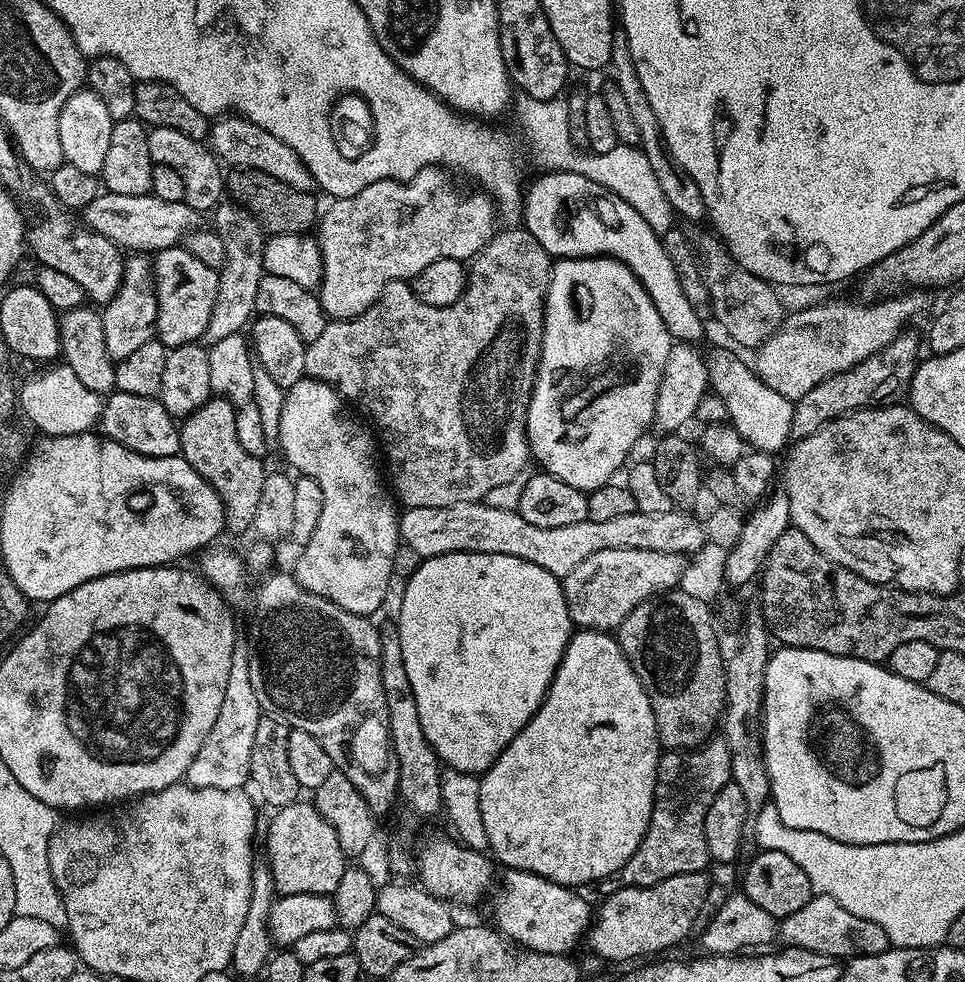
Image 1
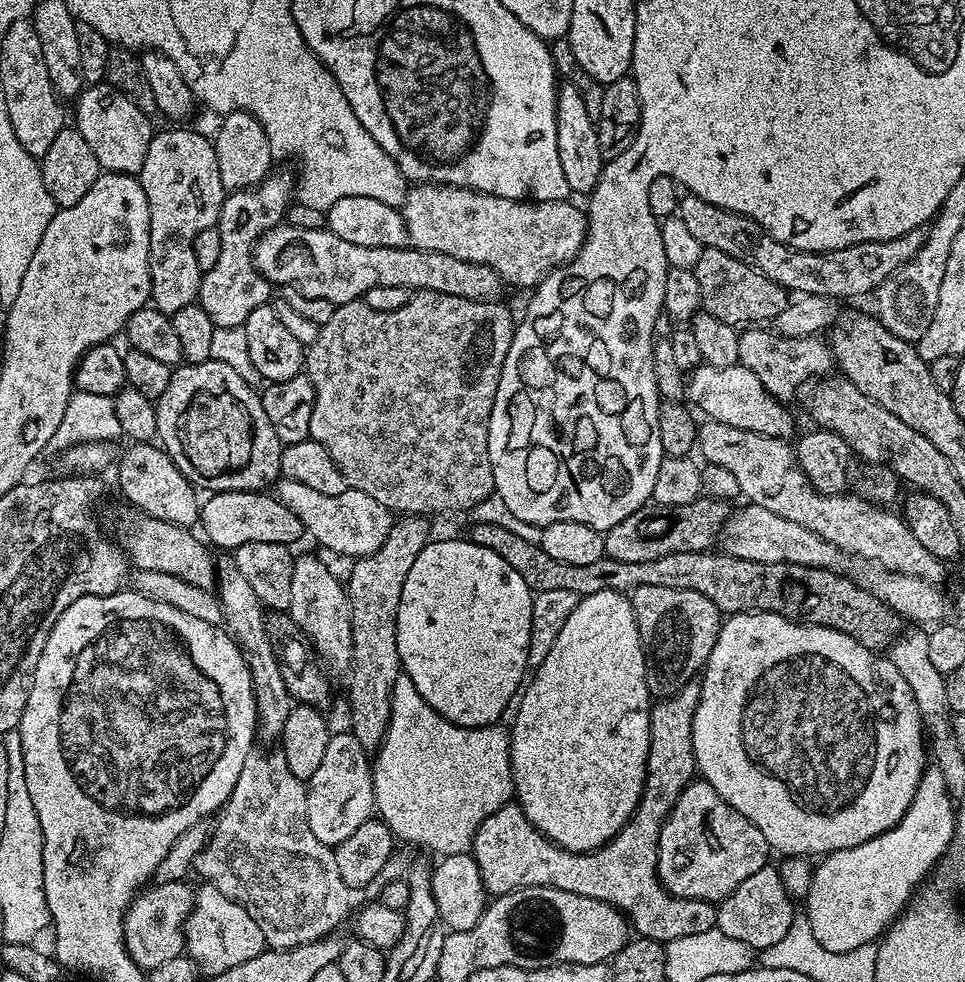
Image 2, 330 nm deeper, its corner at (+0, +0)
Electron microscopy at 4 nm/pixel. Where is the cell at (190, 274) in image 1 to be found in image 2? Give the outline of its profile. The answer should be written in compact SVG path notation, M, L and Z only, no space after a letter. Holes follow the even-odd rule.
M278 170L265 177L256 187L225 195L218 225L221 253L214 268L201 275L198 297L202 310L210 314L210 322L214 322L218 328L243 328L246 318L250 318L256 308L263 308L269 303L274 288L257 270L256 263L252 261L252 252L262 233L285 223L288 209L293 203L293 173L291 176Z

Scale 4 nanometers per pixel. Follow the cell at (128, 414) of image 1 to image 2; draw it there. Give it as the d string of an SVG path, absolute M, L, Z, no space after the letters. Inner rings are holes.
M136 442L128 447L132 448L126 449L120 460L120 492L132 503L129 505L183 528L195 525L202 507L201 501L196 501L197 489L180 473L163 447L152 442Z

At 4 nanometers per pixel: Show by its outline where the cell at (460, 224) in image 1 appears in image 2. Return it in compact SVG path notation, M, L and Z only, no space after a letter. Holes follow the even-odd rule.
M420 182L415 186L409 187L408 196L405 197L402 205L402 213L405 222L405 230L408 232L407 243L413 248L421 248L429 252L430 250L438 250L438 254L450 254L450 258L458 258L466 262L474 262L482 266L488 266L490 270L494 270L500 275L501 281L505 285L513 284L516 288L535 289L536 285L548 275L554 268L560 267L561 264L568 263L579 254L579 250L584 245L584 241L588 239L588 217L583 207L575 208L574 205L568 204L567 199L562 200L511 200L510 198L498 198L494 194L486 194L485 192L476 192L472 188L459 188L453 184L434 184L431 182Z

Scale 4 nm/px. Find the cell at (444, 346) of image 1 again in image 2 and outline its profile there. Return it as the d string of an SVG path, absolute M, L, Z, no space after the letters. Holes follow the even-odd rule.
M417 291L398 310L374 310L366 306L363 299L351 300L349 304L338 304L330 322L320 325L318 338L306 348L306 375L316 391L314 415L310 418L310 437L322 442L330 453L330 458L342 470L342 478L347 487L370 494L374 502L382 502L393 514L427 517L428 512L467 513L478 502L495 493L494 470L490 462L488 445L488 419L494 406L494 394L498 394L498 378L502 378L502 362L510 350L512 335L516 332L517 321L512 320L512 312L499 299L471 300L454 294Z

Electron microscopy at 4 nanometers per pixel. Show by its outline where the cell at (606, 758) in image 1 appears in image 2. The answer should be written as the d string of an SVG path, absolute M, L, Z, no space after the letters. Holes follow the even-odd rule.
M614 590L579 597L570 618L566 618L566 626L558 630L550 654L546 654L541 664L535 665L519 704L516 721L510 724L515 803L519 804L533 829L559 848L593 852L608 844L638 806L644 792L650 750L653 701L648 691L644 647L640 645L631 599Z

